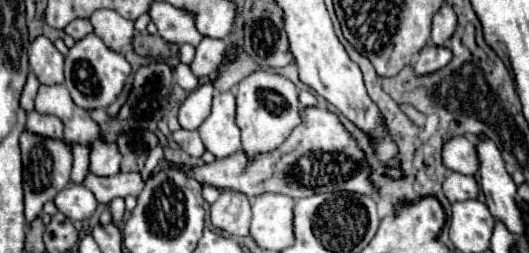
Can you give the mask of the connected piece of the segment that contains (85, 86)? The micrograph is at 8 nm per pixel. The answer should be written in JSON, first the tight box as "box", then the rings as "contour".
{"box":[65,33,129,109],"contour":[[[95,33],[75,41],[75,45],[69,49],[69,55],[65,57],[65,87],[69,89],[73,101],[83,109],[103,109],[111,105],[121,93],[129,73],[129,61],[121,53],[111,51]]]}

